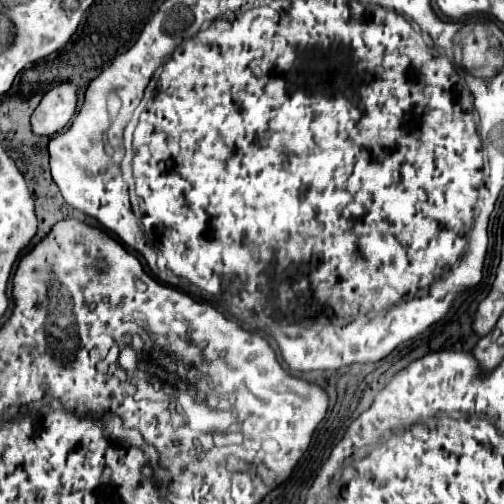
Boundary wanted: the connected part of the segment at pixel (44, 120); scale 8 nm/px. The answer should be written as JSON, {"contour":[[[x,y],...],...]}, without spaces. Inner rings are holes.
{"contour":[[[61,82],[51,88],[31,116],[31,126],[35,134],[55,134],[59,132],[77,110],[77,84]]]}

